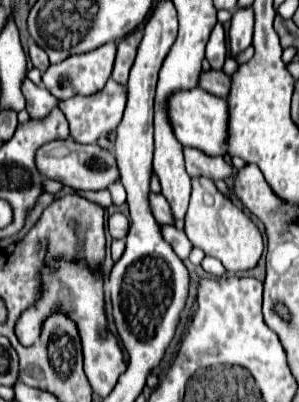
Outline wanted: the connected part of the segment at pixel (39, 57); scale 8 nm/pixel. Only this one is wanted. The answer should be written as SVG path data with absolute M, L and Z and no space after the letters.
M29 40L29 60L31 60L33 66L35 66L37 70L41 70L41 72L45 72L45 70L49 68L49 58L47 58L45 50L35 44L35 40Z

